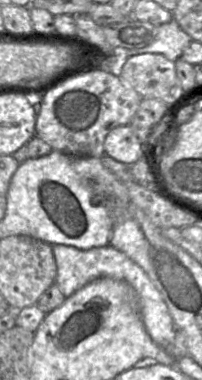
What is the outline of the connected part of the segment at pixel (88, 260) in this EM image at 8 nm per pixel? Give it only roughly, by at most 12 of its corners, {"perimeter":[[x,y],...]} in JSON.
{"perimeter":[[52,245],[55,284],[68,298],[108,277],[127,283],[151,339],[176,328],[145,271],[113,247]]}

